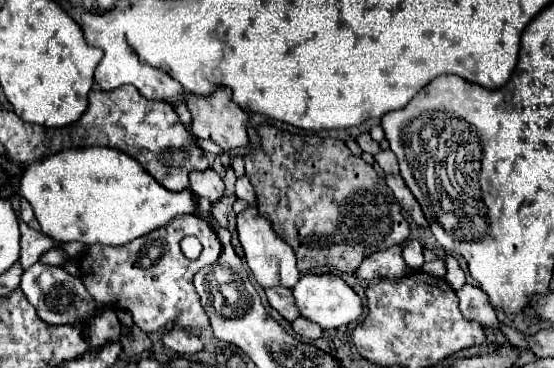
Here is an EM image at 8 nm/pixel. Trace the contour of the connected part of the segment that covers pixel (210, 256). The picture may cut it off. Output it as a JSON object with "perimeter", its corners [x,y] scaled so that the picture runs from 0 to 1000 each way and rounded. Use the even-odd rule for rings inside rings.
{"perimeter":[[[323,584],[309,601],[309,611],[280,622],[280,633],[233,655],[229,666],[164,666],[143,709],[143,753],[175,823],[236,845],[244,883],[262,905],[294,899],[309,878],[330,894],[363,894],[377,883],[377,861],[359,823],[359,802],[348,780],[348,747],[363,726],[392,709],[399,682],[395,666],[392,633],[366,595],[352,584]],[[334,639],[352,639],[366,666],[356,709],[341,709],[323,671]]]}

